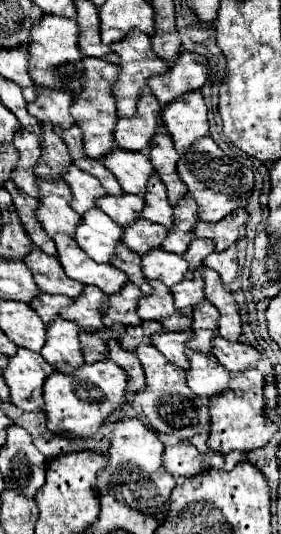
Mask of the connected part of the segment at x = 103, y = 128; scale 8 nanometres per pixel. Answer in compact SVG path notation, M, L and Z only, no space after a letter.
M84 57L84 65L86 65L84 67L84 89L80 93L76 93L76 97L74 97L72 117L80 125L80 129L84 133L86 155L100 161L116 145L116 141L112 141L112 133L114 133L118 115L116 115L116 105L114 105L116 97L114 97L112 87L116 83L120 67L112 65L108 61L102 61L102 59L92 59L92 57Z

